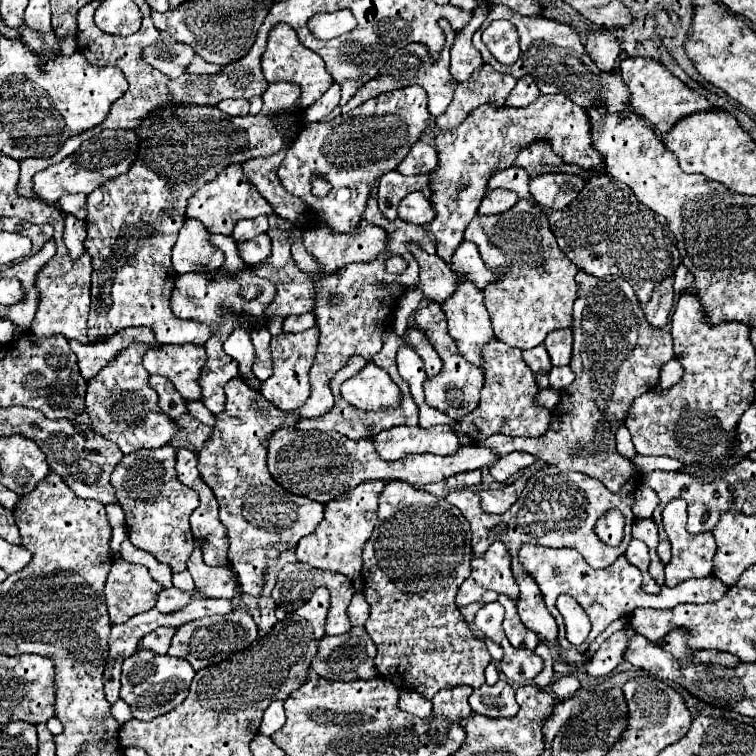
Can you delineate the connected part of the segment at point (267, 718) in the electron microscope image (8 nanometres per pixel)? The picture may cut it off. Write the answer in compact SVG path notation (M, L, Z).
M275 702L271 704L271 708L267 708L267 712L263 714L263 720L261 720L261 728L259 732L261 734L267 734L271 736L273 732L277 732L281 726L285 724L285 712L283 712L283 702Z

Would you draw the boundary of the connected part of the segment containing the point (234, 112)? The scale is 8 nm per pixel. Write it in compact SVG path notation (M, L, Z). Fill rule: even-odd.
M221 100L219 108L229 116L245 116L249 114L249 100Z

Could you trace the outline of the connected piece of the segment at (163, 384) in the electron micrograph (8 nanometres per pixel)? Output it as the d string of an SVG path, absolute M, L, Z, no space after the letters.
M151 376L151 386L157 390L159 406L163 408L163 412L167 412L167 416L175 420L187 414L187 402L179 396L179 392L175 392L175 386L171 384L171 380L167 380L165 376Z

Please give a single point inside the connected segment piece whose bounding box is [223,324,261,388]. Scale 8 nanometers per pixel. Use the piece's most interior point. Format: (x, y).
(238, 346)

